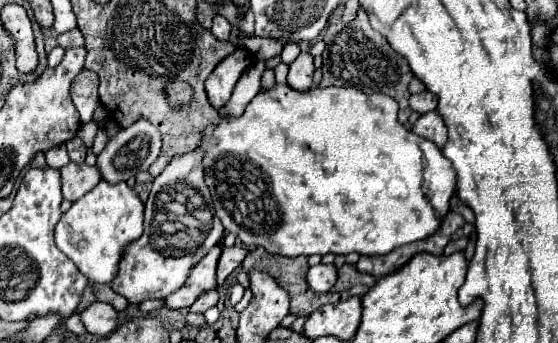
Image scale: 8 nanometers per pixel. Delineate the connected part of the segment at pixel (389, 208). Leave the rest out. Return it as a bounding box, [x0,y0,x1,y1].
[200,85,456,257]

